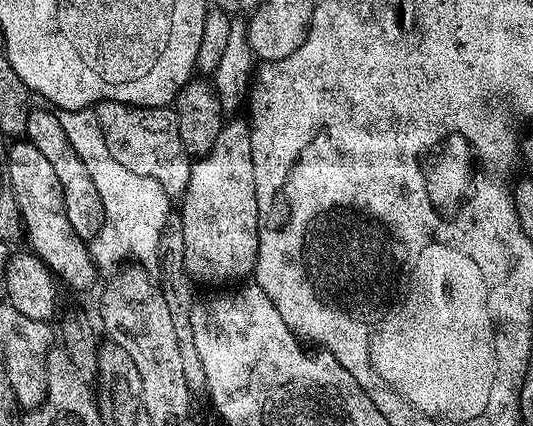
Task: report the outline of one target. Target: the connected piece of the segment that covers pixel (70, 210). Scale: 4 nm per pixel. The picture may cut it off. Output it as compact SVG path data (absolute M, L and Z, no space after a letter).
M33 107L29 111L24 136L27 143L38 146L38 150L50 161L50 166L62 188L66 218L70 220L74 234L80 240L91 242L104 220L98 190L94 190L94 182L91 181L82 158L78 158L78 154L74 154L74 146L70 146L70 138L66 138L66 133L62 130L62 122L58 122L55 111L44 108Z

